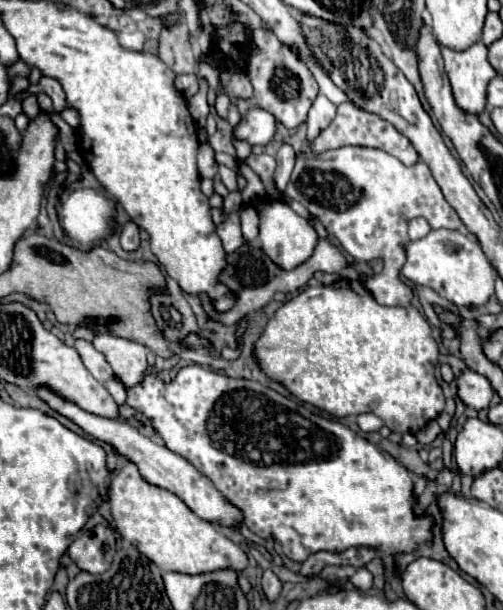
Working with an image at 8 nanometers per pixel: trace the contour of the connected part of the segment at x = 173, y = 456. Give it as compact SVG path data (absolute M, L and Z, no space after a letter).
M39 387L37 389L37 395L47 401L55 411L59 411L61 415L69 417L71 421L75 421L81 429L85 429L89 435L93 435L95 439L99 441L105 441L109 445L113 445L117 449L117 453L129 461L133 461L137 467L139 467L139 473L153 485L157 487L163 487L171 493L175 493L177 497L181 497L187 507L191 511L195 511L201 519L205 521L211 521L211 523L221 523L221 525L229 525L229 527L235 527L239 521L241 521L241 511L231 505L217 489L215 485L205 477L201 475L189 461L185 461L181 455L169 451L165 445L157 445L155 441L151 441L149 437L141 435L135 427L131 427L129 423L121 421L121 419L105 419L105 417L99 417L99 415L93 415L93 413L87 413L83 409L79 409L75 403L69 403L65 401L63 397L55 395L53 391L49 391L47 387Z

